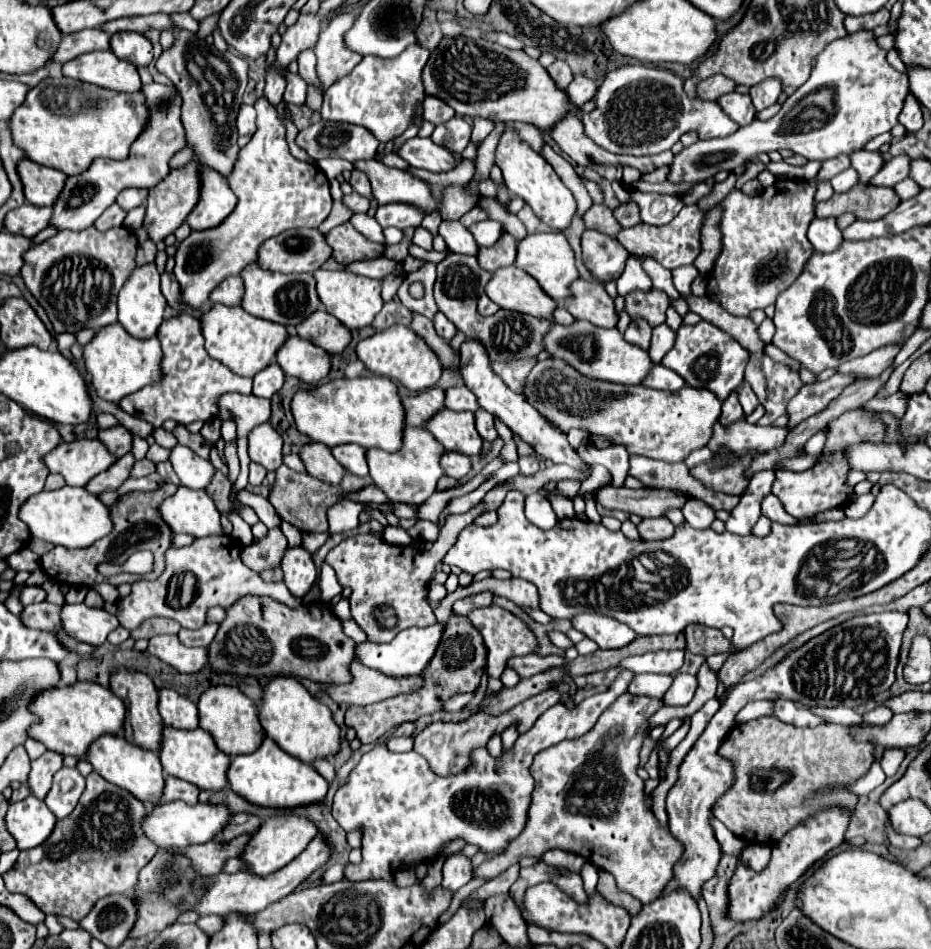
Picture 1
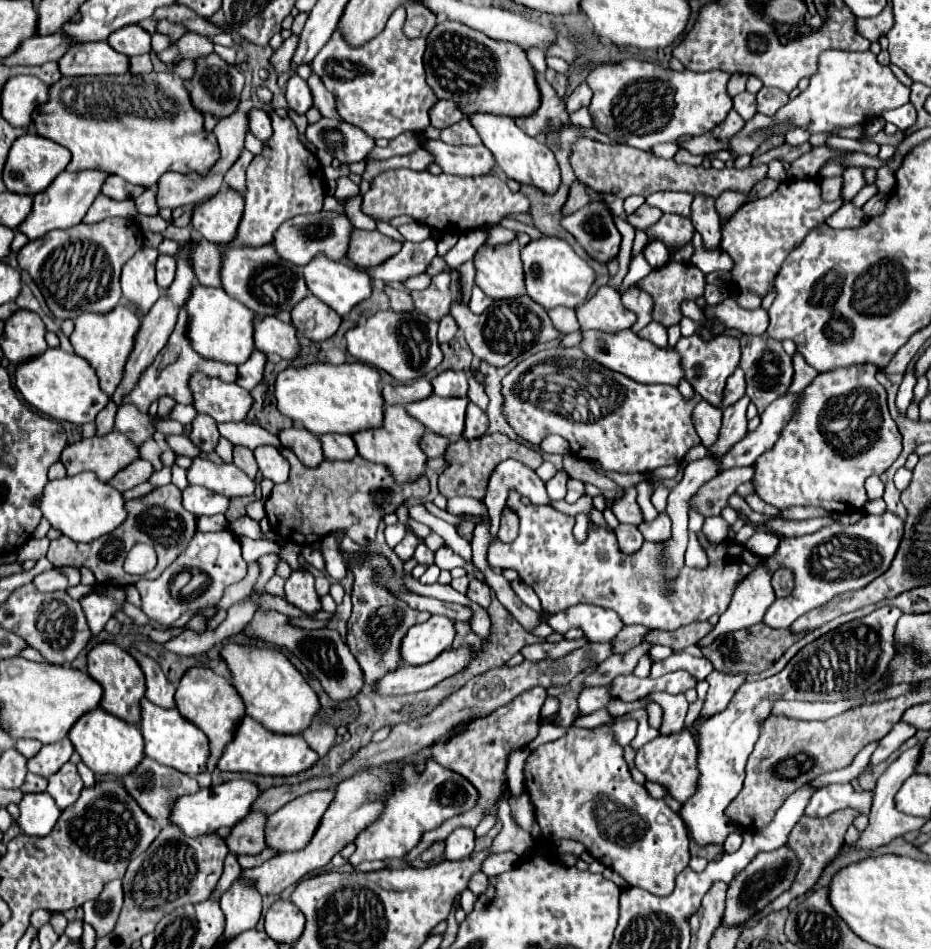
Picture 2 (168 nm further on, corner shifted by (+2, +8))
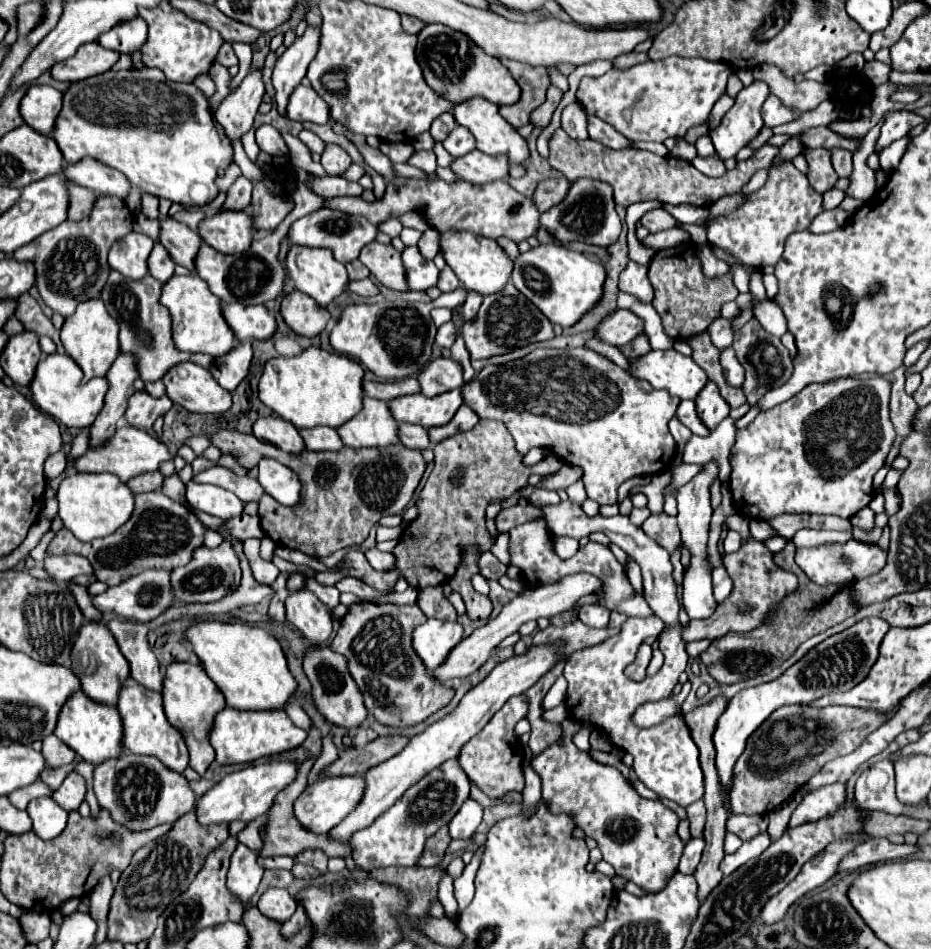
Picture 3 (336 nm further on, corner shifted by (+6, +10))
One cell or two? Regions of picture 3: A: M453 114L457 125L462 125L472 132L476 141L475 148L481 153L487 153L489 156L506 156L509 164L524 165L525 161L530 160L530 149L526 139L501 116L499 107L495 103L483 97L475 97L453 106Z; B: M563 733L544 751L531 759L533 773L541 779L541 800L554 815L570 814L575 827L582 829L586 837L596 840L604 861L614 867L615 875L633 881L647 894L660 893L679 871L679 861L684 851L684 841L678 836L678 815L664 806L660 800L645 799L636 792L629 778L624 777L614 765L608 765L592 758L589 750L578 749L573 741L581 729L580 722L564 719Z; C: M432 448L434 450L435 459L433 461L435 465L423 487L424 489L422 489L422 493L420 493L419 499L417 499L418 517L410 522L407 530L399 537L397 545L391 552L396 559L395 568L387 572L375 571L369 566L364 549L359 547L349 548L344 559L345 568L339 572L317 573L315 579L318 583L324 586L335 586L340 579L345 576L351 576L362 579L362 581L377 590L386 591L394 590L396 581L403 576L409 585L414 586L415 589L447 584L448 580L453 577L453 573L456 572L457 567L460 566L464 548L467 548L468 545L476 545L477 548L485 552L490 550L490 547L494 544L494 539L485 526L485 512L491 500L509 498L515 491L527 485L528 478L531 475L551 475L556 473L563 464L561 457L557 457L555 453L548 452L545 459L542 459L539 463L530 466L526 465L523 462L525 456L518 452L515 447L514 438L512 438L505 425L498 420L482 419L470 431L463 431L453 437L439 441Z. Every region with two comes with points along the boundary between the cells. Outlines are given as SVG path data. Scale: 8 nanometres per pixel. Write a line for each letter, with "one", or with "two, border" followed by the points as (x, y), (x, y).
A: one
B: one
C: one

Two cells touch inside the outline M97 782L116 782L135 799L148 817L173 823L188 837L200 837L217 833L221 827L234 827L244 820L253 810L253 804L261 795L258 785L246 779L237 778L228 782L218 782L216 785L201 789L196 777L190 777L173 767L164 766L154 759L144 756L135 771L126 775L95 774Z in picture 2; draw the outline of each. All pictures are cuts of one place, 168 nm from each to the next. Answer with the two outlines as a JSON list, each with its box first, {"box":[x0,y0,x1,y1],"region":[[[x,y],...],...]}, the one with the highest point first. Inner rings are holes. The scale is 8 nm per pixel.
[{"box":[95,756,200,822],"region":[[[144,756],[135,771],[130,771],[126,775],[117,776],[114,774],[95,774],[97,782],[116,782],[135,799],[137,807],[140,807],[148,817],[167,822],[172,812],[173,803],[181,796],[188,796],[200,790],[196,777],[190,777],[173,767],[164,766],[154,759]]]},{"box":[168,778,261,837],"region":[[[237,778],[228,782],[218,782],[188,796],[181,796],[173,803],[168,823],[173,823],[188,837],[200,837],[217,833],[221,827],[234,827],[253,810],[253,804],[261,795],[258,785],[246,779]]]}]

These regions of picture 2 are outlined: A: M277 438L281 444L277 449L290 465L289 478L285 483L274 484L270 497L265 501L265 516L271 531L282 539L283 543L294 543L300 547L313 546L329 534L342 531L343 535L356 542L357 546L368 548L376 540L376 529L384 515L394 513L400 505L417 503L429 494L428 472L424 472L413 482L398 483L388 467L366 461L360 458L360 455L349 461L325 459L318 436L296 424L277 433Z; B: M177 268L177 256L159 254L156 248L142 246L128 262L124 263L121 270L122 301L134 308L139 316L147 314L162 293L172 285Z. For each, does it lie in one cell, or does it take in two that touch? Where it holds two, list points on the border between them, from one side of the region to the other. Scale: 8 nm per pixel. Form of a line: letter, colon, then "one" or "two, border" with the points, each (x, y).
A: two, border (281, 446), (291, 450), (306, 466), (316, 466), (324, 460)
B: two, border (159, 254), (154, 263), (154, 279), (157, 287), (162, 292)

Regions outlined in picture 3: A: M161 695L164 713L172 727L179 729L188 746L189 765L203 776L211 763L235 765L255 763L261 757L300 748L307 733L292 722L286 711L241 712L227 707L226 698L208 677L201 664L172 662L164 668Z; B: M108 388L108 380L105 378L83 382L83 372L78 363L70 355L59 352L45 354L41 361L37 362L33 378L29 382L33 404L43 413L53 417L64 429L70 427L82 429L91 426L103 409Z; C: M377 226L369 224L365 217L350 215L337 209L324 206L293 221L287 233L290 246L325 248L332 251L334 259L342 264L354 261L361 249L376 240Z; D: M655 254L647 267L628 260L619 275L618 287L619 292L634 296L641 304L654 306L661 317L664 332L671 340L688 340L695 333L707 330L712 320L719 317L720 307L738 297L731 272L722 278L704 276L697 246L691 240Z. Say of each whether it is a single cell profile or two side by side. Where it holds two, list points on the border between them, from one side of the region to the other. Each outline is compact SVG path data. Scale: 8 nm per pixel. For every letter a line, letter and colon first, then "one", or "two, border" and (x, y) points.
A: two, border (226, 705), (213, 719), (212, 728), (209, 732), (209, 742), (214, 752), (215, 761)
B: one
C: one
D: two, border (647, 267), (647, 279), (653, 289), (651, 304)

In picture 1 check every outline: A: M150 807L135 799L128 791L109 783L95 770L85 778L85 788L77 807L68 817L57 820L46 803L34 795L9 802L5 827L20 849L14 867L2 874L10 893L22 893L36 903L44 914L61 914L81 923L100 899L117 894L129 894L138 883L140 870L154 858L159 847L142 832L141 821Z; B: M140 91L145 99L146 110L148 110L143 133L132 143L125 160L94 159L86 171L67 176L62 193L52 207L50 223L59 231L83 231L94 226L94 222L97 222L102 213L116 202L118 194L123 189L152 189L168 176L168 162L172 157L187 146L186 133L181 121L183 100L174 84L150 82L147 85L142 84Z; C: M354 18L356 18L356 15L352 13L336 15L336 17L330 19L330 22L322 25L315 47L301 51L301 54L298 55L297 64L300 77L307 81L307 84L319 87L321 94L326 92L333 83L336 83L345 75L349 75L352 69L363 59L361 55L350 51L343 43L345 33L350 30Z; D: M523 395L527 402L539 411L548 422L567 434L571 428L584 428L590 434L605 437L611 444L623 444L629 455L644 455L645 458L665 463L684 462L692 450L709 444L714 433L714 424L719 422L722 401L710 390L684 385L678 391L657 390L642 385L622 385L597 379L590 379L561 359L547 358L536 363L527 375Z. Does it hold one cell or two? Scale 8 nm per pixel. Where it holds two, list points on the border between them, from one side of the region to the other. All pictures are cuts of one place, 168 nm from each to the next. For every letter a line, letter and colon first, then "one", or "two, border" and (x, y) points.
A: two, border (57, 820), (48, 837), (43, 842), (35, 847), (21, 850)
B: one
C: two, border (313, 48), (316, 58), (315, 70), (320, 88)
D: one

